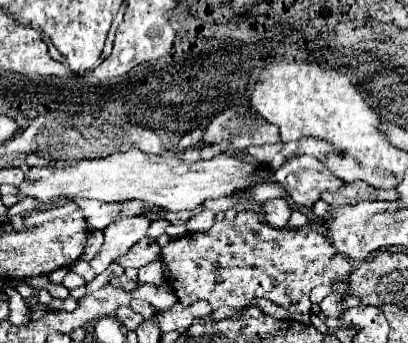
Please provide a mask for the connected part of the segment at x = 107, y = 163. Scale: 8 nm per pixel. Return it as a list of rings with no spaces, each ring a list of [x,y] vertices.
[[[140,150],[114,152],[106,158],[80,160],[78,164],[62,170],[46,170],[42,176],[28,174],[26,180],[18,186],[20,194],[32,196],[36,200],[34,210],[52,206],[54,202],[74,200],[74,198],[92,198],[102,202],[126,202],[126,200],[148,200],[170,212],[194,210],[208,198],[222,198],[234,190],[264,182],[258,178],[256,170],[260,164],[242,160],[230,154],[214,156],[212,160],[186,162],[170,154],[144,154]]]

